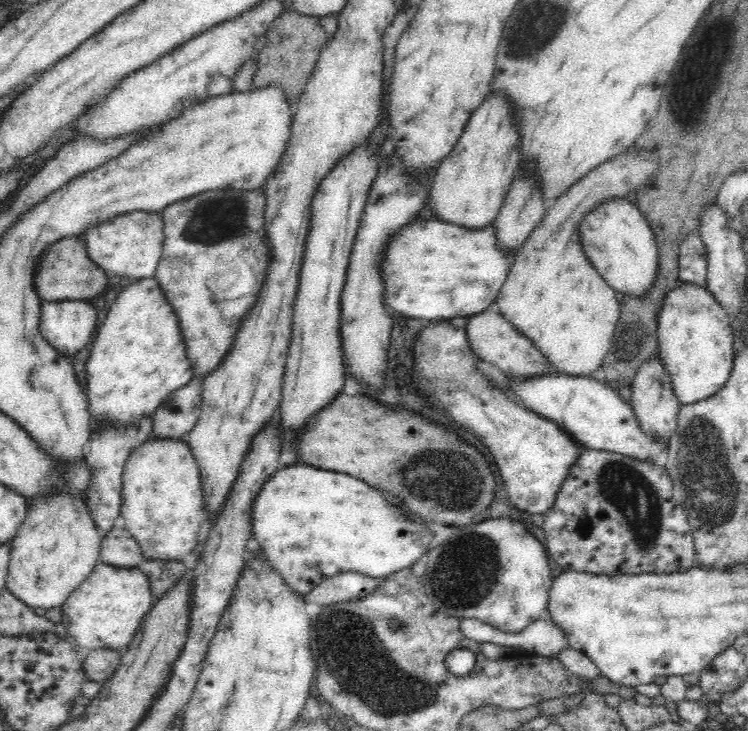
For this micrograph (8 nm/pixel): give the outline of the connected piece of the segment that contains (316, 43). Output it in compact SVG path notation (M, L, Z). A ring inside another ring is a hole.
M288 8L270 24L263 40L263 48L258 52L257 67L253 76L253 86L264 88L275 83L282 87L290 102L295 103L305 89L307 80L319 58L321 48L329 36L317 16L300 14Z

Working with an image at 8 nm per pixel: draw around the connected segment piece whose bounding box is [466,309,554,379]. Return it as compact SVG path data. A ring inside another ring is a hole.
M486 311L467 317L466 338L472 353L478 360L484 361L498 367L508 378L524 378L554 374L553 368L549 366L540 350L520 331L510 326L500 313Z

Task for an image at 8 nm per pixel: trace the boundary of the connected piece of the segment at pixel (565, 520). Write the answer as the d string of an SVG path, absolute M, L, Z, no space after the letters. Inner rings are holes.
M584 447L568 470L552 506L542 516L547 556L564 571L608 576L668 574L688 570L695 565L692 529L684 509L674 500L672 480L667 469L659 468L651 461Z

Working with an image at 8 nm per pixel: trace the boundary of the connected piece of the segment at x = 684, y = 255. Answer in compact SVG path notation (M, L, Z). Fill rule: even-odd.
M688 232L678 242L678 276L680 282L693 282L707 286L706 251L702 239L694 232Z

